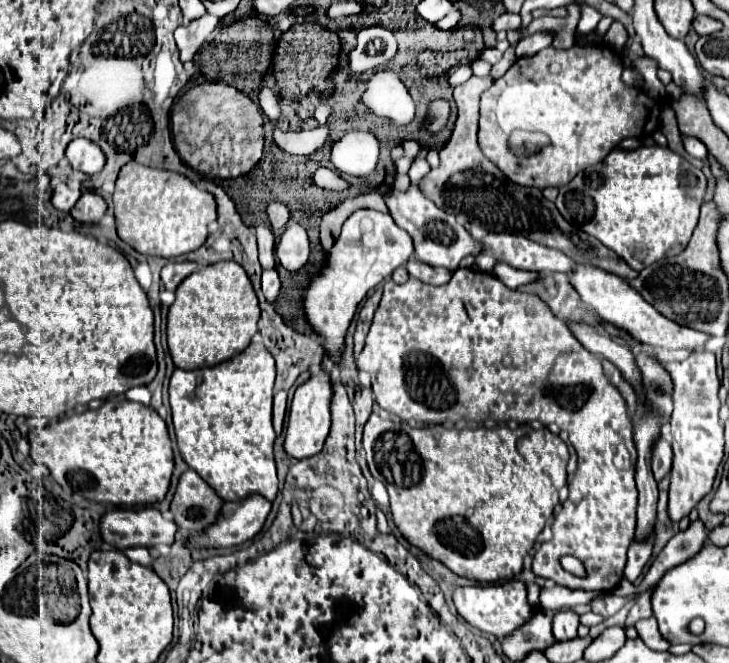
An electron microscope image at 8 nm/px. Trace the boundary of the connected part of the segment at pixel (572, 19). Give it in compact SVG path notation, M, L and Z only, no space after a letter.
M576 4L568 6L568 18L552 18L552 16L544 16L544 18L536 18L530 22L530 26L522 26L520 30L524 30L522 36L526 34L532 34L536 30L554 30L556 32L556 38L552 42L554 48L562 48L562 50L568 50L572 48L574 42L574 30L576 30L576 24L578 24L578 18L580 18L580 8Z

